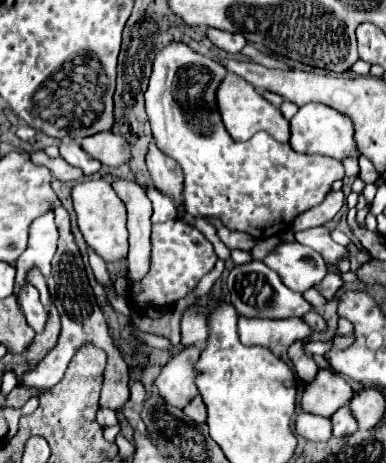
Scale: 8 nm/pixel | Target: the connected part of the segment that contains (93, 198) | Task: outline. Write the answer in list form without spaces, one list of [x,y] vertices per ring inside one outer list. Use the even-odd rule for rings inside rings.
[[[104,179],[84,181],[72,189],[74,211],[78,215],[78,227],[86,243],[108,263],[126,259],[128,255],[128,233],[126,233],[126,209],[124,203],[116,197],[112,185]]]

